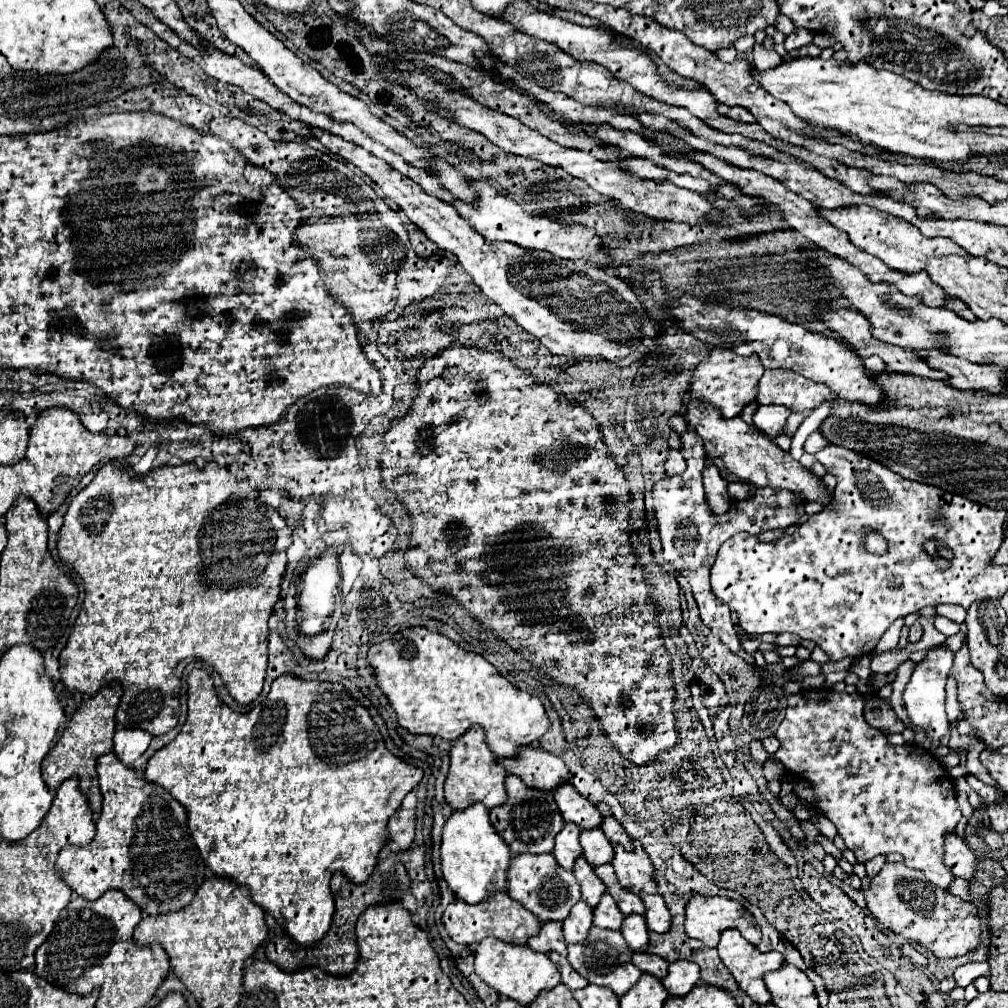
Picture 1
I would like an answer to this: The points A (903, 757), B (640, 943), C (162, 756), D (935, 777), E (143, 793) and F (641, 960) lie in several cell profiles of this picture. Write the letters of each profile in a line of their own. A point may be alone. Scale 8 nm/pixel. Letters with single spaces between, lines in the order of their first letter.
A D
B
C
E
F

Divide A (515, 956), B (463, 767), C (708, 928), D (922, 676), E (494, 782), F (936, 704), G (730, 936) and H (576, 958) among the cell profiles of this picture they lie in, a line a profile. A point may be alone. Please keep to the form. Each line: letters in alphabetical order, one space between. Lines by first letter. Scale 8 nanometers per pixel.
A
B E
C
D F
G
H

